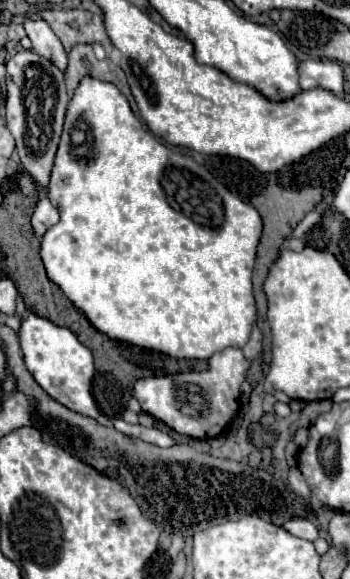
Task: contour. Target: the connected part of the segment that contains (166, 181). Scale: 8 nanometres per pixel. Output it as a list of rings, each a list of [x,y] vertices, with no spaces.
[[[84,77],[74,91],[74,97],[68,105],[66,123],[62,131],[62,139],[56,151],[54,167],[48,183],[48,199],[58,209],[60,221],[50,227],[40,245],[40,257],[46,267],[46,273],[52,283],[56,283],[62,293],[78,307],[88,321],[112,341],[126,341],[136,347],[152,349],[176,359],[210,359],[214,353],[226,347],[242,349],[250,339],[252,325],[256,321],[256,303],[252,293],[252,267],[256,263],[256,249],[262,237],[262,219],[258,211],[246,205],[242,199],[234,197],[224,185],[214,181],[202,165],[192,161],[188,155],[176,153],[172,147],[160,143],[150,131],[142,127],[142,123],[134,117],[126,97],[112,85],[102,83],[92,77]]]

